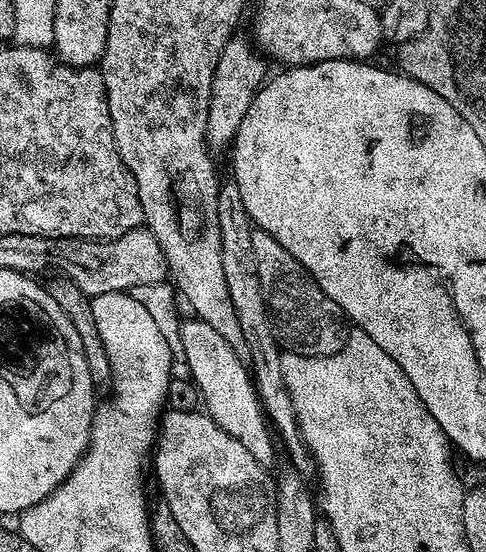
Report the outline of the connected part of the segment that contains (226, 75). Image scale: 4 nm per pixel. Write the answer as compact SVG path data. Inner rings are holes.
M234 35L223 47L219 55L219 63L215 67L205 139L209 143L210 150L217 155L220 155L224 149L226 152L232 146L233 140L237 137L239 123L243 123L243 115L247 115L247 107L251 107L258 89L267 80L266 58L250 38L249 41L241 35Z

